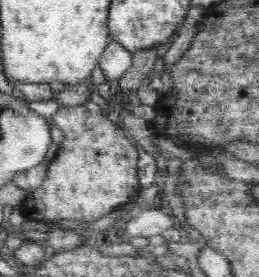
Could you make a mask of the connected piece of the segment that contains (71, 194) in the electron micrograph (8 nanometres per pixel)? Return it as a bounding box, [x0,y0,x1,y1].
[18,105,139,222]

